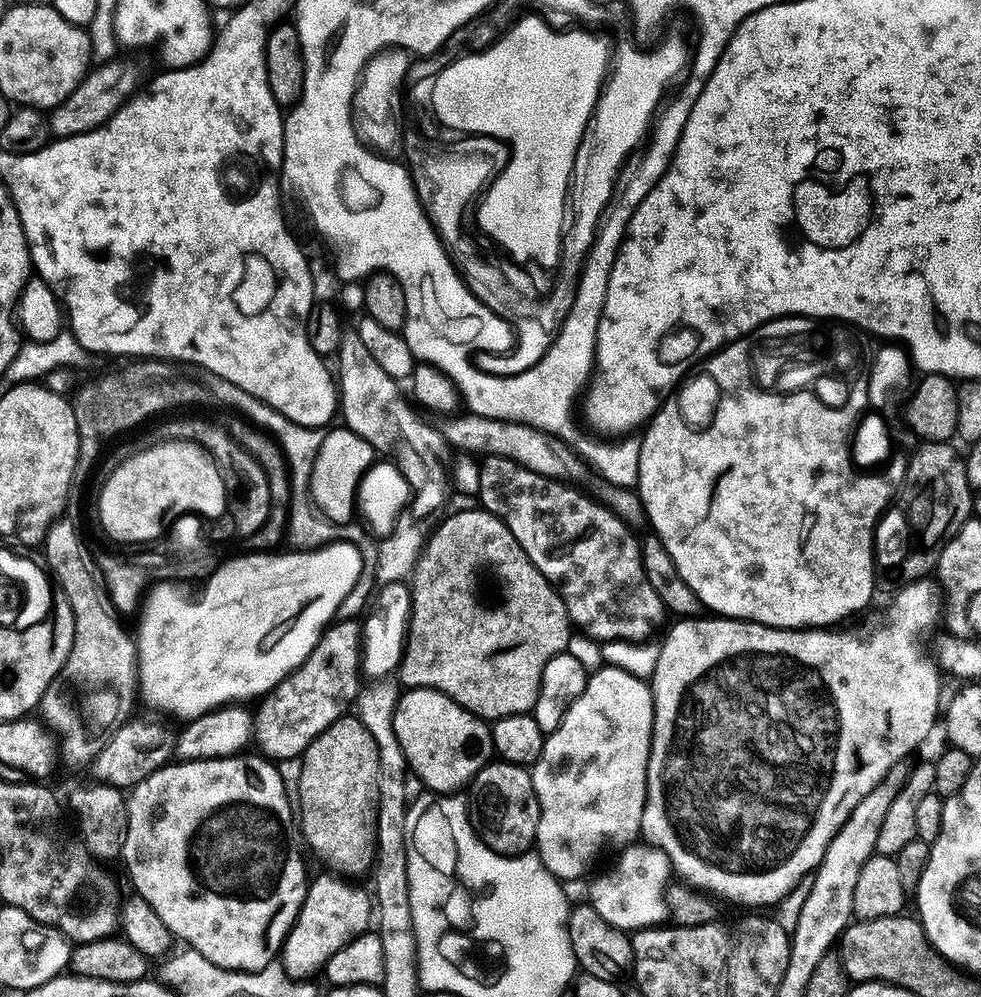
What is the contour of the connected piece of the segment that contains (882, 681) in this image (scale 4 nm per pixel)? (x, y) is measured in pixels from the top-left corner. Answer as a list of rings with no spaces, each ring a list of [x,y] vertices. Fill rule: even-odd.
[[[931,579],[919,580],[913,584],[904,584],[901,592],[897,594],[896,601],[892,604],[892,609],[888,612],[888,628],[880,628],[873,634],[869,640],[859,640],[856,636],[851,636],[848,632],[836,632],[840,630],[805,630],[802,628],[771,628],[765,624],[756,624],[752,620],[729,620],[727,618],[708,618],[712,620],[704,620],[705,618],[680,618],[675,621],[676,625],[668,632],[668,637],[662,640],[660,644],[660,653],[658,654],[658,666],[654,670],[654,674],[650,677],[650,687],[652,689],[652,705],[654,706],[654,722],[652,723],[652,745],[650,746],[650,758],[648,759],[648,793],[646,794],[646,802],[642,810],[642,822],[640,823],[640,831],[643,839],[651,844],[653,848],[662,849],[668,855],[668,862],[673,873],[676,872],[683,883],[705,893],[711,894],[713,897],[719,898],[721,901],[729,900],[732,904],[749,904],[749,909],[756,910],[759,904],[769,904],[775,906],[780,903],[780,899],[786,894],[790,894],[790,890],[795,884],[802,879],[803,876],[815,873],[820,863],[824,860],[827,847],[830,846],[831,840],[839,833],[840,828],[848,819],[851,818],[851,812],[858,805],[866,794],[878,786],[883,780],[883,776],[887,771],[899,760],[909,757],[917,751],[919,744],[922,742],[930,728],[938,724],[936,711],[941,711],[942,700],[940,704],[940,676],[941,669],[935,660],[920,657],[920,640],[919,636],[926,631],[935,620],[938,620],[938,596],[934,591],[934,584]]]

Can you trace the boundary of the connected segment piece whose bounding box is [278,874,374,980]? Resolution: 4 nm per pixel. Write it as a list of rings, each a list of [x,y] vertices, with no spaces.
[[[327,874],[328,876],[320,876],[311,881],[308,885],[308,893],[302,902],[300,912],[293,922],[288,936],[284,940],[283,949],[278,957],[279,963],[284,965],[284,973],[291,980],[308,980],[312,978],[315,972],[319,973],[324,965],[328,963],[330,958],[334,958],[334,954],[338,954],[338,950],[342,950],[342,946],[346,946],[354,938],[364,935],[369,931],[370,925],[374,920],[374,900],[371,895],[368,896],[360,888],[355,888],[355,883],[349,882],[347,879],[341,878],[336,874]]]

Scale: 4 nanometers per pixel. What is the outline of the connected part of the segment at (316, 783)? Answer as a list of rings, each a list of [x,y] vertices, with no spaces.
[[[355,714],[339,716],[310,742],[299,766],[298,828],[303,843],[312,847],[333,873],[356,878],[352,876],[368,872],[377,858],[376,814],[380,800],[379,750],[370,731]]]

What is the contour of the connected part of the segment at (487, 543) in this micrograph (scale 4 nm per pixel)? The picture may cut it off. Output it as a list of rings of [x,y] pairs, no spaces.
[[[479,506],[468,508],[465,512],[456,512],[448,516],[432,532],[432,537],[423,541],[423,547],[419,551],[416,564],[410,575],[410,587],[412,593],[411,616],[408,619],[407,635],[403,646],[403,656],[398,669],[399,682],[405,689],[409,688],[433,688],[458,702],[466,710],[483,720],[495,722],[513,716],[514,714],[528,714],[533,711],[538,702],[540,683],[542,682],[542,670],[546,670],[546,662],[554,658],[559,652],[569,647],[568,639],[574,633],[574,625],[568,619],[568,611],[562,602],[560,593],[553,588],[552,583],[532,565],[526,550],[518,546],[518,538],[510,534],[510,530],[494,514],[484,511]]]

